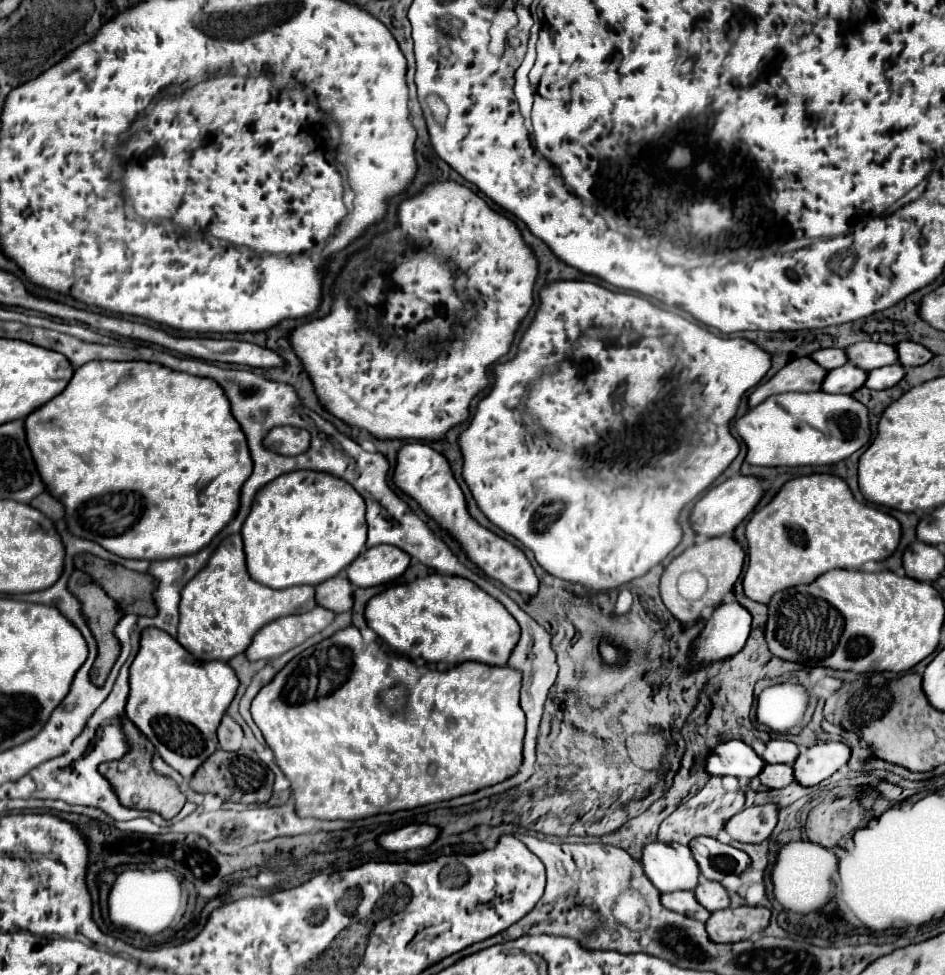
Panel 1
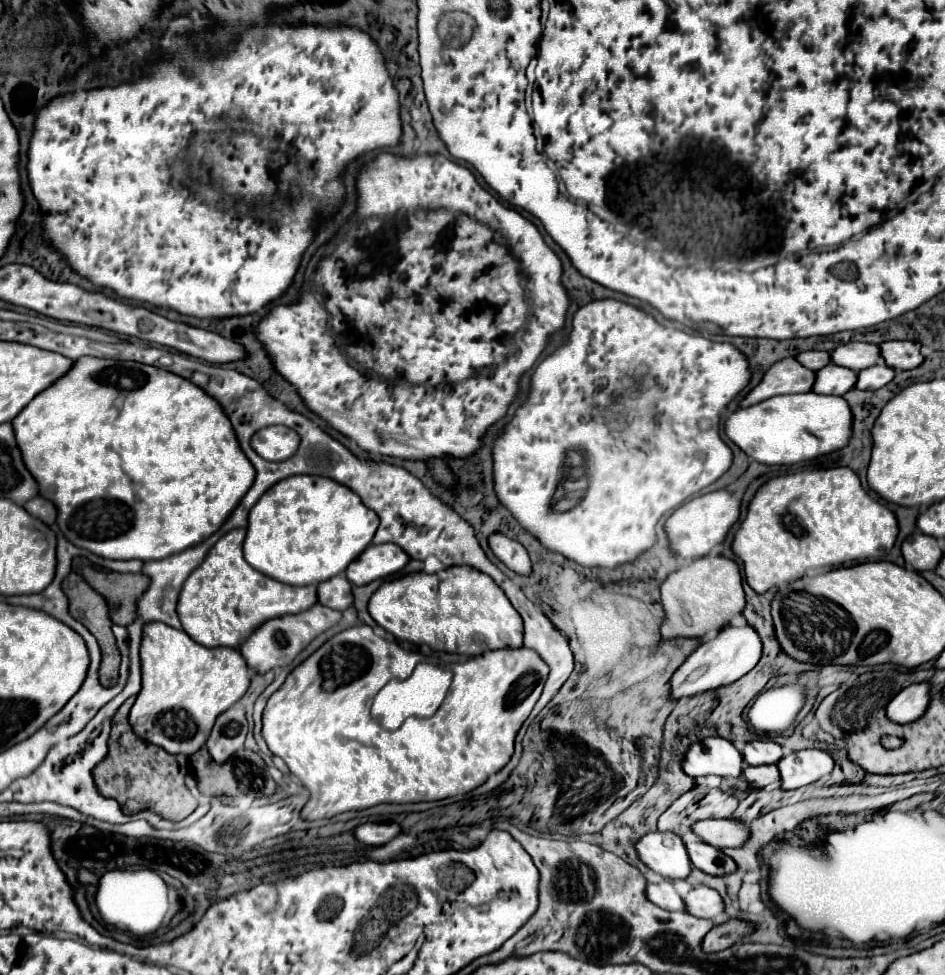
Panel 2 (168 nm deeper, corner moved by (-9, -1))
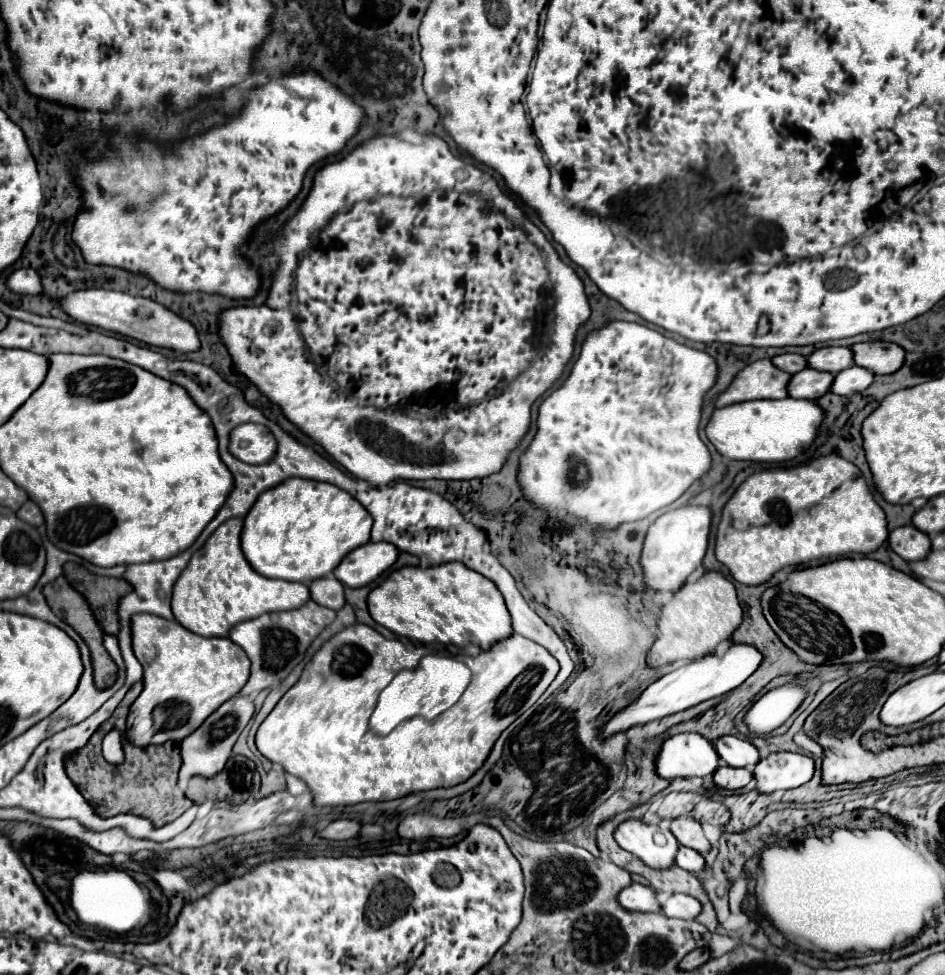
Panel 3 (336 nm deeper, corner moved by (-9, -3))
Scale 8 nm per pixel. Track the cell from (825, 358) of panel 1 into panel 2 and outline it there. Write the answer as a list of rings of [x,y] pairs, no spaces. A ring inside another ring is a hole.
[[[804,351],[804,353],[796,355],[796,361],[800,361],[800,363],[804,361],[804,367],[818,371],[830,363],[830,355],[826,351]]]

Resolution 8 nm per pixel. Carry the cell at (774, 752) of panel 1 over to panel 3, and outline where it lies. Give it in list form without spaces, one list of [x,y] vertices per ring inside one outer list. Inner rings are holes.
[[[728,735],[728,737],[720,737],[714,745],[716,751],[720,753],[720,759],[730,767],[754,769],[754,765],[760,761],[760,751],[746,739]]]

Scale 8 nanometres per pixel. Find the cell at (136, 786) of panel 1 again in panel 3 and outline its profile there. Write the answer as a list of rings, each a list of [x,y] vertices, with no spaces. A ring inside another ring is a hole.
[[[136,683],[130,687],[114,715],[92,735],[88,745],[76,753],[74,757],[66,759],[66,771],[68,777],[76,783],[80,793],[88,799],[88,803],[102,815],[102,817],[114,817],[120,813],[134,813],[140,817],[150,819],[156,827],[168,825],[174,819],[178,819],[184,811],[188,811],[194,803],[178,789],[178,771],[180,771],[180,749],[174,743],[164,743],[164,745],[154,745],[154,747],[134,747],[130,741],[124,739],[124,753],[126,759],[122,765],[112,765],[102,757],[100,743],[104,735],[110,729],[124,731],[126,729],[126,717],[128,709],[134,703],[134,699],[140,695],[142,683]]]

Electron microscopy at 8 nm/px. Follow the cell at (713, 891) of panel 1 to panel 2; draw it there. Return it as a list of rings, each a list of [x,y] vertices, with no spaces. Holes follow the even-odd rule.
[[[694,887],[682,899],[684,899],[684,905],[686,905],[686,913],[690,913],[694,917],[712,919],[716,925],[722,925],[726,921],[724,901],[714,889],[710,889],[710,887]]]

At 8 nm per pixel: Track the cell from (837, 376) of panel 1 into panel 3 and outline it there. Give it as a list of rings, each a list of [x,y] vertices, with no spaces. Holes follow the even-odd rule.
[[[804,369],[804,373],[792,375],[792,385],[788,385],[790,397],[796,399],[820,399],[822,395],[830,393],[834,383],[834,375],[818,369]]]

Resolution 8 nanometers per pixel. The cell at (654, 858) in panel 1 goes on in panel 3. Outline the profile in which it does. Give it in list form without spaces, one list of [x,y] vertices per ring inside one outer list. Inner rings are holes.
[[[624,821],[614,833],[618,845],[636,855],[652,869],[670,869],[676,865],[678,841],[670,831],[642,821]]]

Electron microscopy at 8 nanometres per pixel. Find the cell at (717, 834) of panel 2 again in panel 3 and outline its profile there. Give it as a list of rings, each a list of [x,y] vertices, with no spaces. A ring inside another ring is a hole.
[[[678,817],[678,819],[672,821],[670,831],[674,833],[674,837],[678,839],[680,845],[686,845],[686,847],[690,847],[690,849],[696,849],[696,851],[702,853],[702,855],[706,855],[706,853],[712,849],[710,841],[708,841],[706,835],[704,835],[702,825],[700,825],[696,819]]]

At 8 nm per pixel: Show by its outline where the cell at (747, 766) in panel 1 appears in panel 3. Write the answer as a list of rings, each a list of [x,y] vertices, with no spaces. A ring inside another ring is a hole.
[[[698,733],[670,737],[656,759],[658,775],[664,779],[706,777],[720,767],[720,755],[714,745]]]

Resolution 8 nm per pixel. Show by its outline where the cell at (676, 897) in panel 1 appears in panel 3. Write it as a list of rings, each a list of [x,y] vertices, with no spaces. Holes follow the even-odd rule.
[[[632,883],[630,887],[622,889],[620,897],[618,897],[620,905],[624,905],[624,909],[632,909],[632,911],[660,911],[660,903],[658,903],[658,893],[648,887],[648,885],[640,885],[640,883]]]

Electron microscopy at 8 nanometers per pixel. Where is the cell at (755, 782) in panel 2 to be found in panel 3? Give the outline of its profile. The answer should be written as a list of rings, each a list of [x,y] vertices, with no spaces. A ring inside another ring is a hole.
[[[722,763],[720,771],[714,773],[714,783],[722,789],[742,789],[754,779],[754,771],[750,769],[736,769]]]

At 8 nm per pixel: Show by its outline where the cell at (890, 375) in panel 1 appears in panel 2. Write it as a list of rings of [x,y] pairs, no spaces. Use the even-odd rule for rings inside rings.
[[[880,361],[856,373],[856,389],[880,389],[886,383],[890,383],[892,377],[894,377],[894,371]]]

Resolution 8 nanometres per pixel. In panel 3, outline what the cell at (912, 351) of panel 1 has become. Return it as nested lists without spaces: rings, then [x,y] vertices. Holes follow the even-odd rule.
[[[874,341],[874,343],[858,343],[852,345],[856,353],[856,365],[870,369],[874,375],[890,375],[896,373],[906,361],[906,351],[900,345]]]

